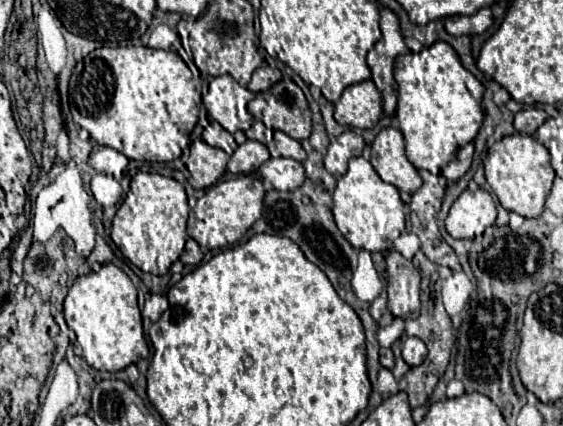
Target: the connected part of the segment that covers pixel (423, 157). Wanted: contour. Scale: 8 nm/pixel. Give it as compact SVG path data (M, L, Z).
M435 42L421 52L409 52L395 62L395 80L399 84L399 104L395 110L399 130L405 138L409 162L431 174L441 170L455 158L457 150L469 144L483 124L483 84L463 68L459 54L447 42Z

